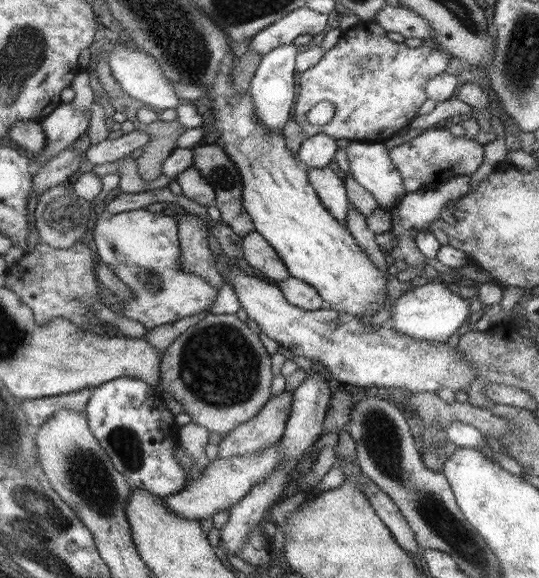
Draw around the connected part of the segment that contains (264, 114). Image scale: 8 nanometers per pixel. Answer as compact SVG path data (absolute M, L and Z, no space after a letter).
M294 44L282 45L262 56L261 63L253 76L250 89L258 120L270 130L281 130L290 118L295 99L296 53Z

